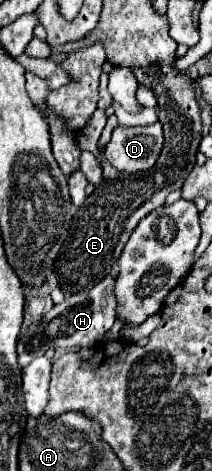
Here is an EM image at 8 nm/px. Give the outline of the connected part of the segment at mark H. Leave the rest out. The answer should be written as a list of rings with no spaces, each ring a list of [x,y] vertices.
[[[105,276],[99,284],[95,284],[91,290],[71,294],[61,304],[55,304],[39,322],[33,322],[17,342],[17,360],[19,368],[25,368],[33,358],[43,356],[49,348],[83,348],[83,346],[97,346],[103,338],[103,334],[113,326],[115,322],[115,296],[113,296],[115,280],[113,276]]]

